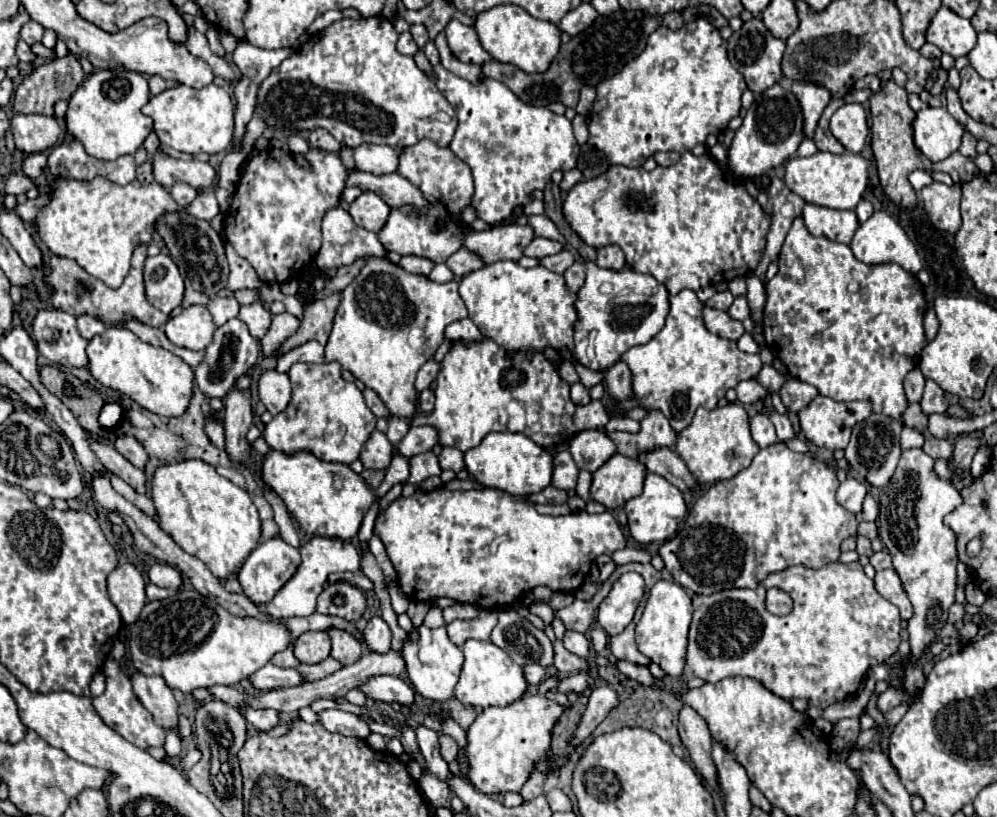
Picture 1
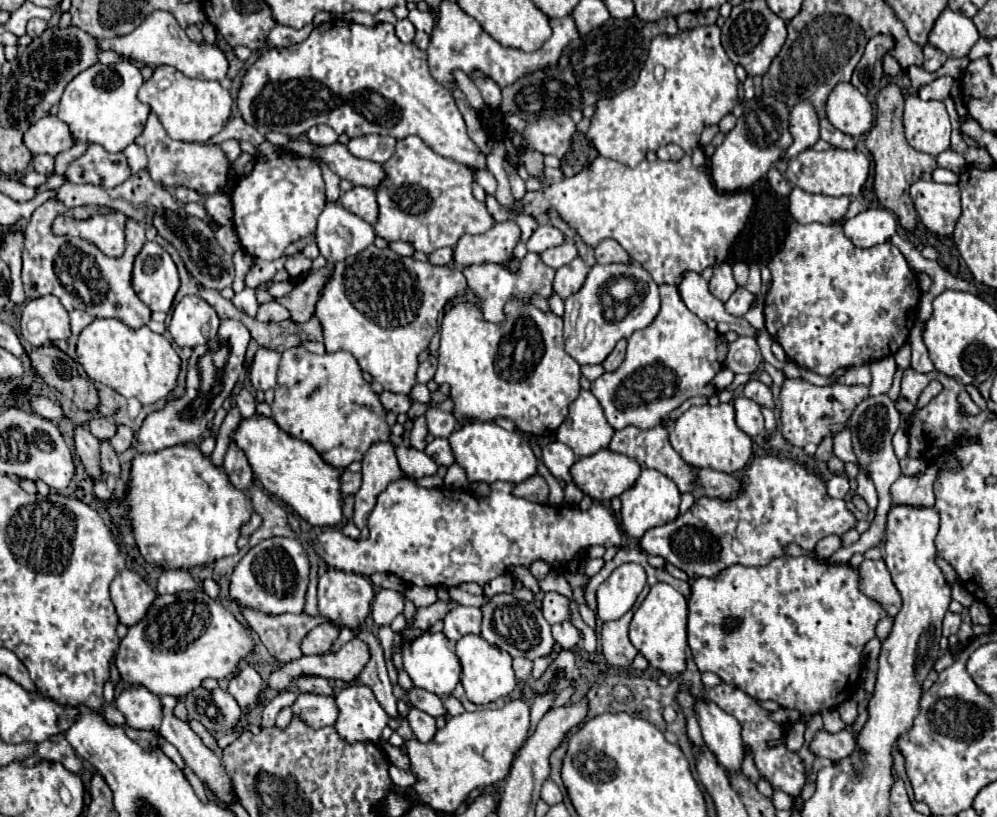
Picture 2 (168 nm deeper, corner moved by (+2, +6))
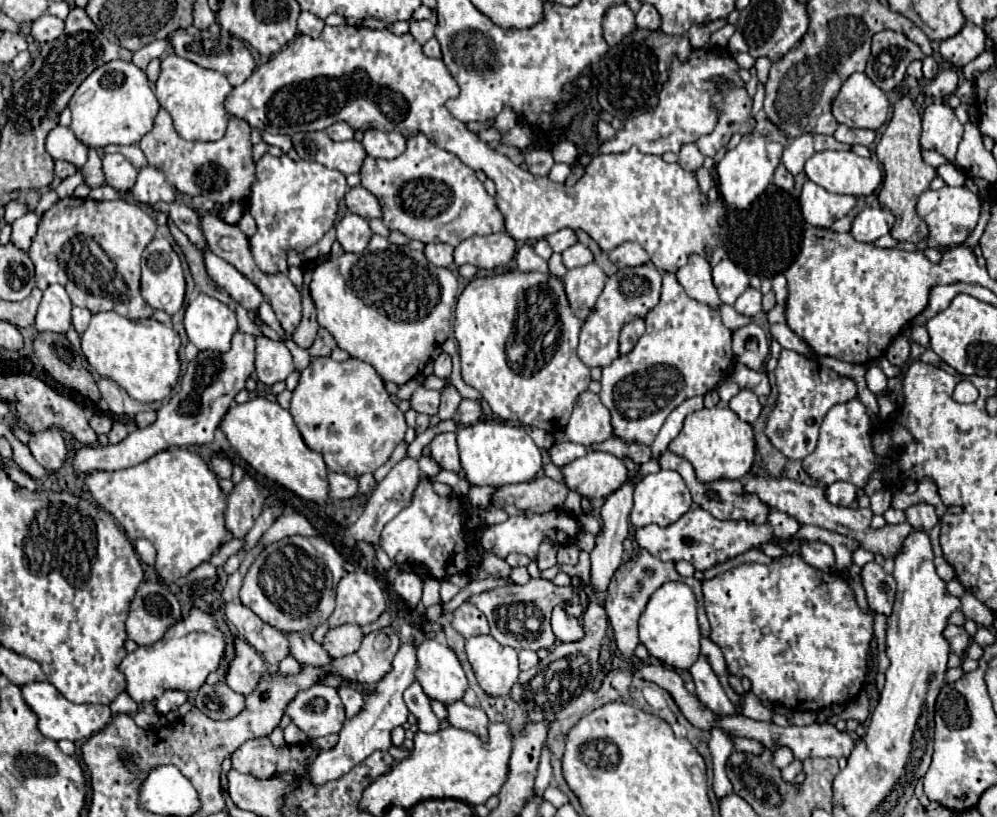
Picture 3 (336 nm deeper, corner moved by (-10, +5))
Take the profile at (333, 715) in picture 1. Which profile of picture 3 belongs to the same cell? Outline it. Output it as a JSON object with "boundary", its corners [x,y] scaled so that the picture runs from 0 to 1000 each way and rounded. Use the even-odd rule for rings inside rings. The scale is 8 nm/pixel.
{"boundary":[[[327,836],[301,846],[301,851],[297,851],[297,856],[287,865],[287,873],[311,905],[339,897],[347,880],[337,843]]]}

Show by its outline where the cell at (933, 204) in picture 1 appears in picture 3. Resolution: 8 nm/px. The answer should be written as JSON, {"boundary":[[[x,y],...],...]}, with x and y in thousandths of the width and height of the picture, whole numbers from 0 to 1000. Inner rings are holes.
{"boundary":[[[945,229],[941,234],[931,231],[921,241],[919,258],[933,280],[931,302],[959,302],[973,288],[973,283],[981,273],[983,241],[975,236],[971,229]]]}

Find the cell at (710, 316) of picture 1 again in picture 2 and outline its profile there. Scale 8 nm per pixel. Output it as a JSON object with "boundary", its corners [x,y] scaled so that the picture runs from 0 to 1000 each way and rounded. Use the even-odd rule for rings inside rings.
{"boundary":[[[694,333],[686,335],[686,340],[680,348],[680,357],[686,372],[714,404],[722,409],[736,404],[742,411],[756,411],[756,414],[760,411],[760,404],[754,401],[746,389],[738,389],[728,382],[726,372],[712,360],[710,345],[702,335],[694,335]]]}

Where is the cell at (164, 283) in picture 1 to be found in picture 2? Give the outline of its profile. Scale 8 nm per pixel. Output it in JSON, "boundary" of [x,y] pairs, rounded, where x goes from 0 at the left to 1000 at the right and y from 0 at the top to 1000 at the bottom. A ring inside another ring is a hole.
{"boundary":[[[146,296],[136,313],[132,353],[150,379],[169,382],[179,357],[181,340],[173,313],[156,296]]]}

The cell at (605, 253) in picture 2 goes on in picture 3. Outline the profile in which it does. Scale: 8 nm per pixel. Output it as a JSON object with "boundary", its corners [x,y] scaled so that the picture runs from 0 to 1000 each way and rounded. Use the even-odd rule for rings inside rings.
{"boundary":[[[634,295],[620,300],[610,312],[612,312],[612,319],[620,327],[638,327],[638,324],[646,324],[650,319],[650,310],[644,305],[644,300],[634,297]]]}

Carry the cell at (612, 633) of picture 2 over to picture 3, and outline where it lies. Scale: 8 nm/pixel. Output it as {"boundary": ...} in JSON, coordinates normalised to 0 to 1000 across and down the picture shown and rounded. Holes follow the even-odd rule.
{"boundary":[[[642,672],[642,677],[630,692],[624,692],[616,701],[616,706],[614,706],[612,716],[610,716],[610,728],[608,728],[608,741],[606,741],[606,745],[610,750],[610,758],[612,758],[612,765],[616,770],[620,797],[624,799],[626,807],[636,804],[636,794],[642,787],[640,785],[640,758],[642,758],[644,748],[648,745],[648,738],[654,731],[654,726],[660,718],[664,718],[668,711],[686,711],[688,716],[694,718],[694,723],[698,726],[698,733],[700,733],[700,765],[702,765],[704,780],[712,777],[712,765],[710,765],[708,748],[706,748],[706,733],[704,733],[704,716],[702,716],[702,711],[698,711],[696,706],[680,704],[678,696],[676,696],[676,689],[666,689],[666,687],[654,682],[650,674]],[[640,714],[642,714],[642,721],[640,721]]]}

